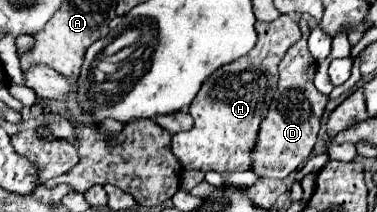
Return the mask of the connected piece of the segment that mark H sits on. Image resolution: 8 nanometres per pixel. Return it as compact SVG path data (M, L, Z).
M278 16L272 22L256 22L258 42L248 52L244 62L252 68L238 68L238 62L224 64L218 68L200 88L190 104L190 114L194 118L194 128L172 136L172 152L186 170L214 170L214 172L234 172L252 168L252 150L256 146L256 136L262 120L268 114L268 106L278 84L278 64L286 50L298 42L300 28L290 16Z

